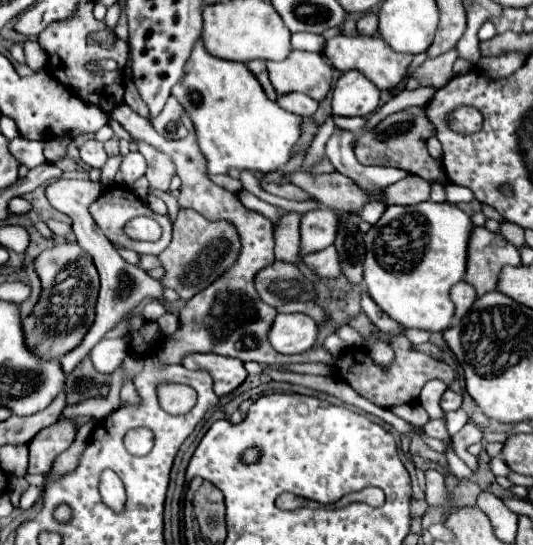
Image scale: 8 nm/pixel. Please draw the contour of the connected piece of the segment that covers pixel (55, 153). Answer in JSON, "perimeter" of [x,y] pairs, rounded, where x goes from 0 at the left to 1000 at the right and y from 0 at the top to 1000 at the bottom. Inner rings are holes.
{"perimeter":[[[116,250],[116,253],[101,253],[101,257],[86,261],[86,272],[83,272],[86,294],[109,297],[113,290],[120,290],[120,279],[124,279],[124,272],[128,272],[131,261],[135,261],[131,250]]]}

